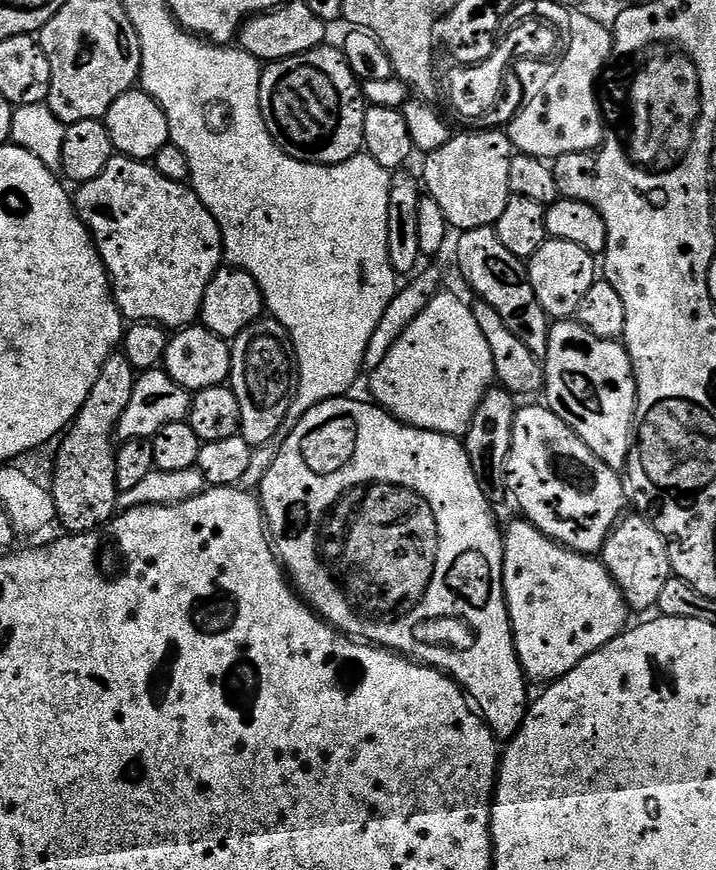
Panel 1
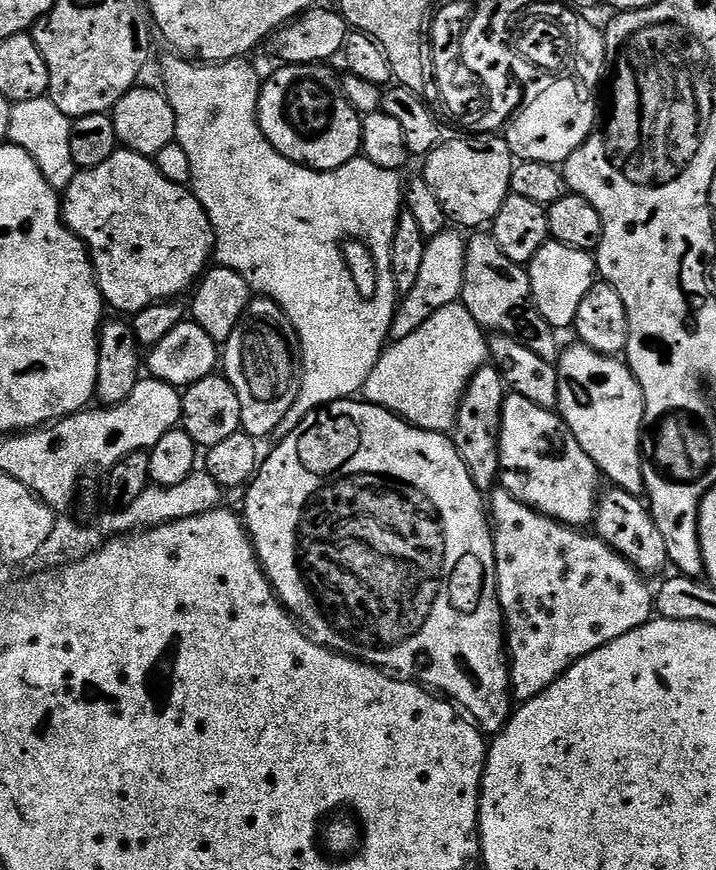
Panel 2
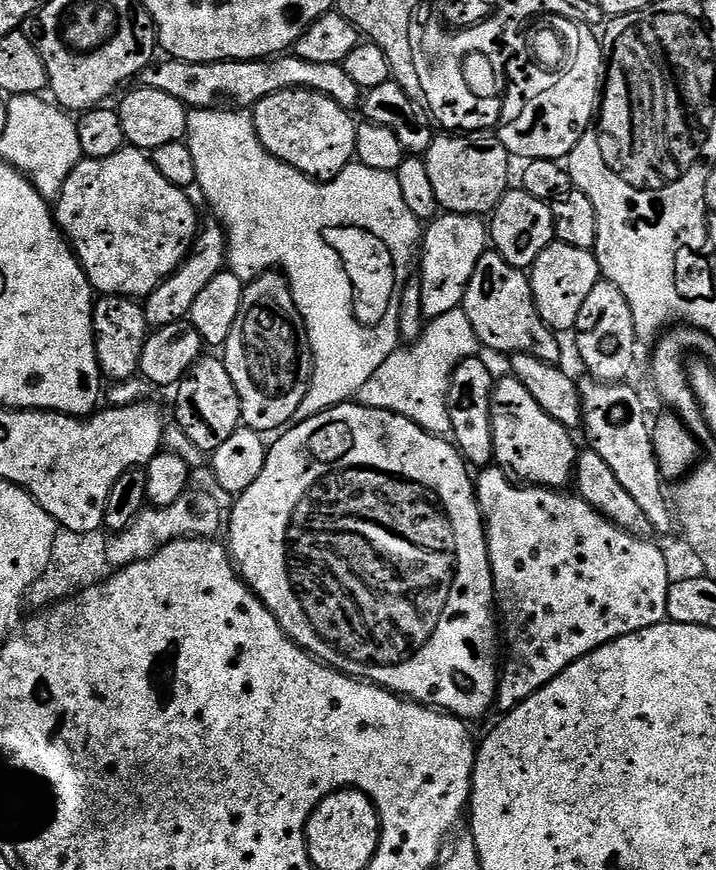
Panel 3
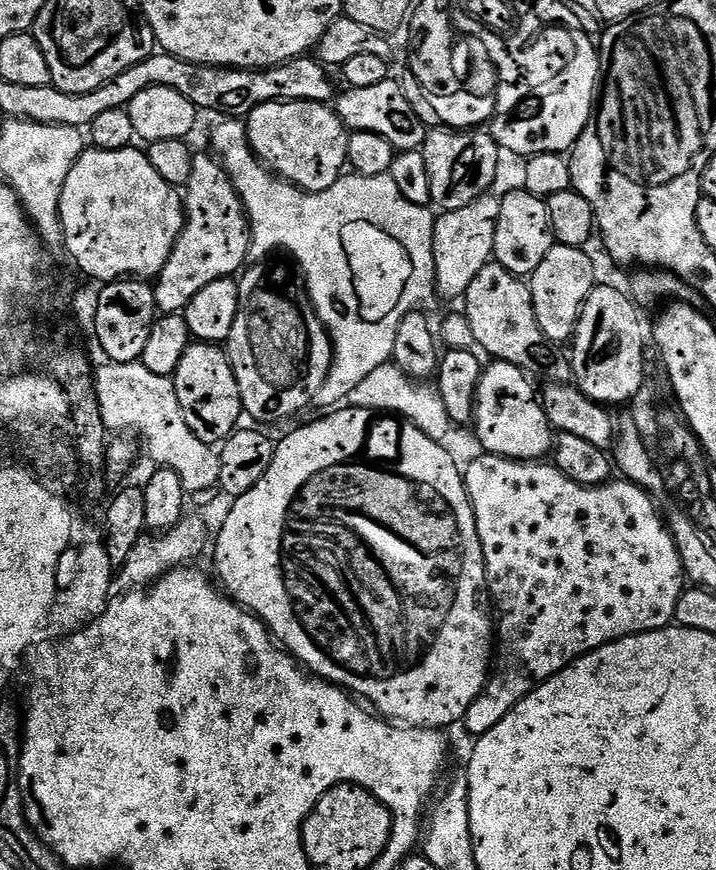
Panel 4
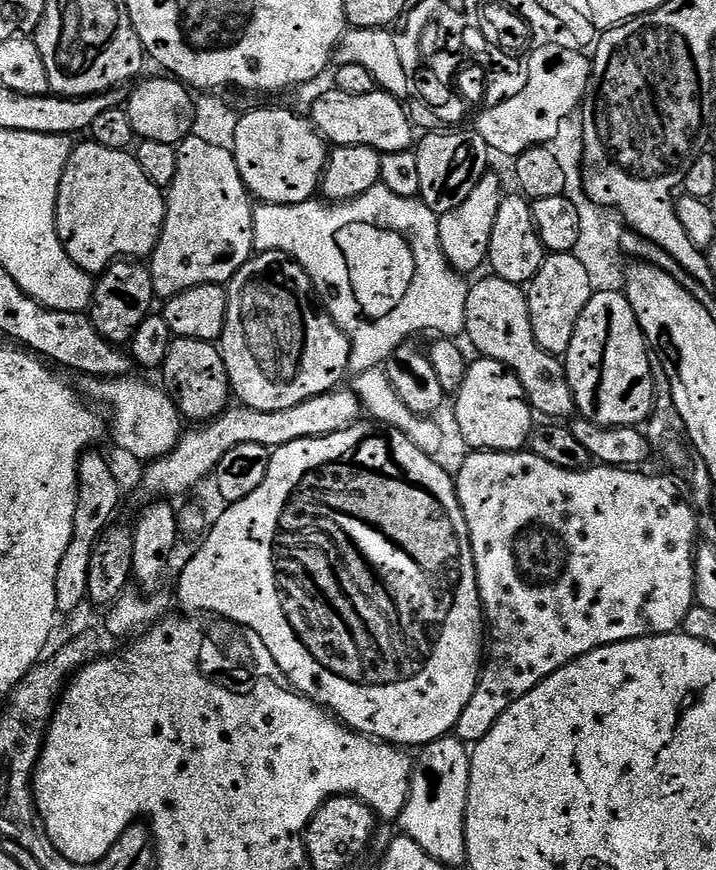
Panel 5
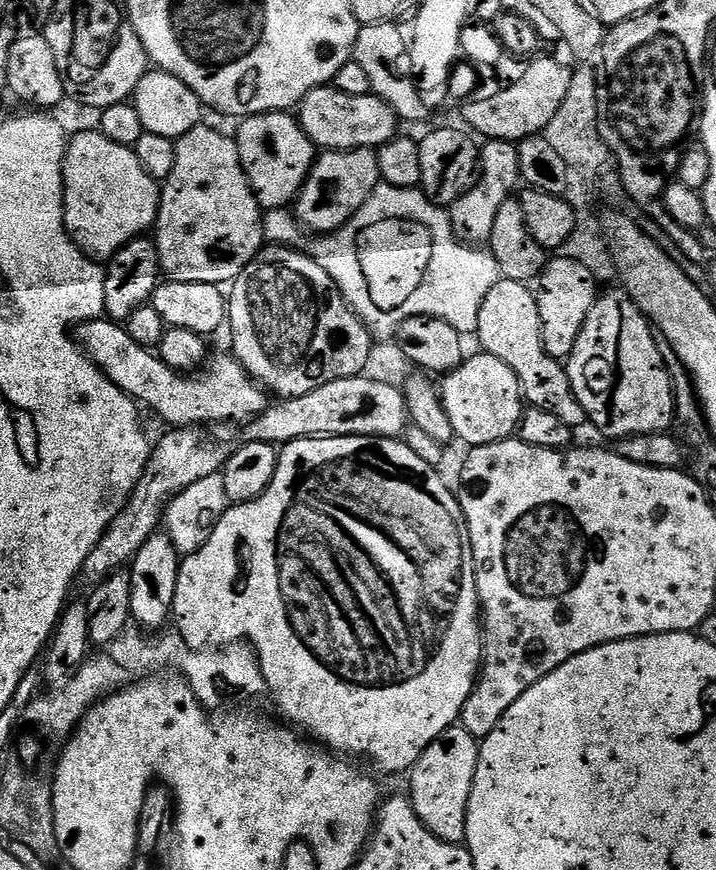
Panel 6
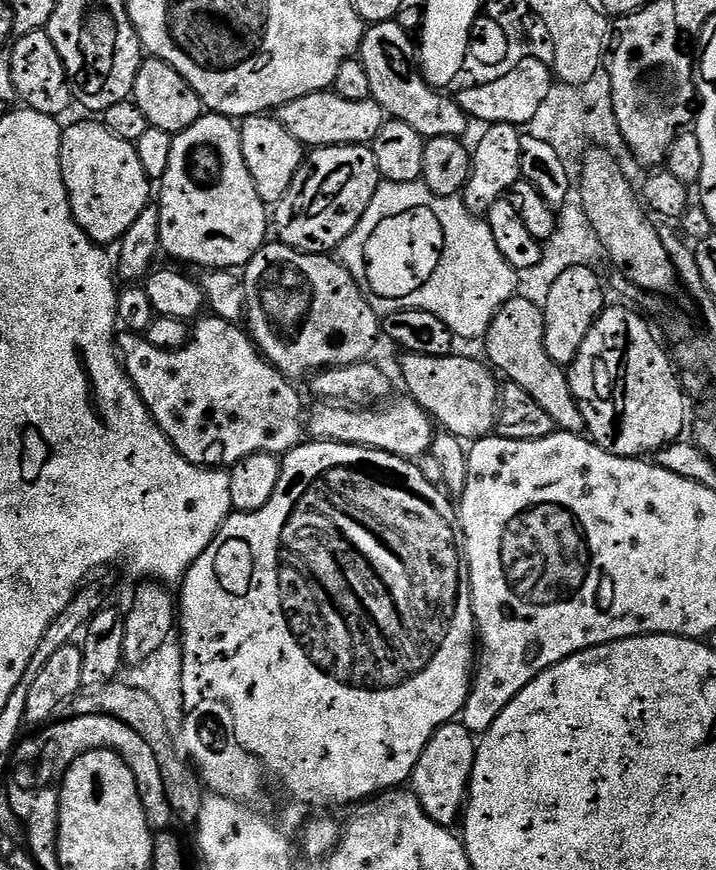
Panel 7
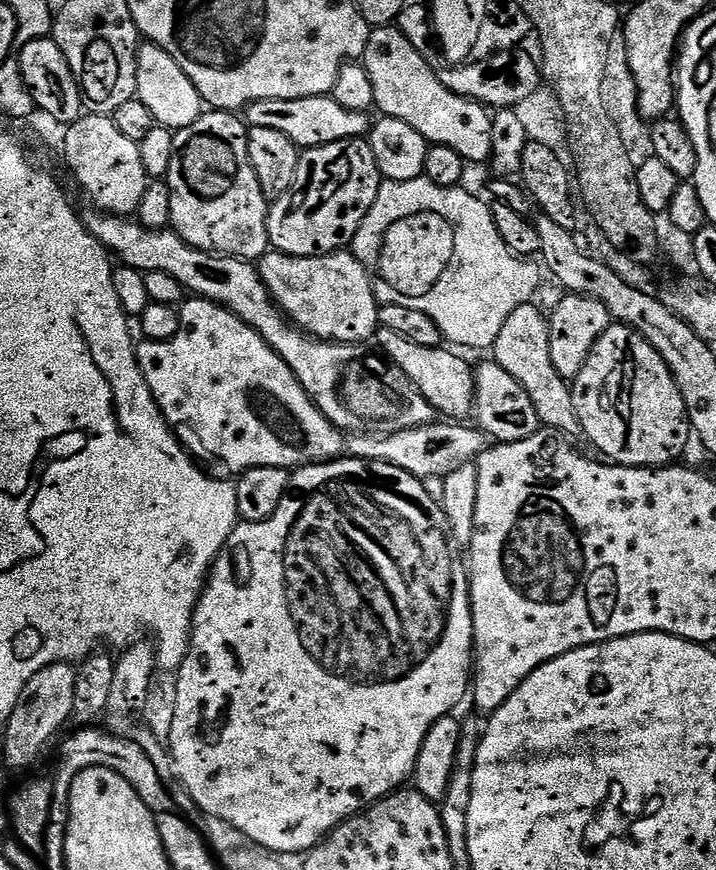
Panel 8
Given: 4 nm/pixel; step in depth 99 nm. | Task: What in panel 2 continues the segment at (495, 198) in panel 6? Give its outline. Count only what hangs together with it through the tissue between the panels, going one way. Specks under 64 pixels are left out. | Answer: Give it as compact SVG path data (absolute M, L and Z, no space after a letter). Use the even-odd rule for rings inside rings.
M446 230L442 234L431 237L425 246L422 266L419 268L418 280L414 288L403 293L396 309L396 315L392 317L393 341L402 338L410 338L417 330L429 320L438 310L457 303L464 291L464 267L466 266L466 240L460 237L459 231Z

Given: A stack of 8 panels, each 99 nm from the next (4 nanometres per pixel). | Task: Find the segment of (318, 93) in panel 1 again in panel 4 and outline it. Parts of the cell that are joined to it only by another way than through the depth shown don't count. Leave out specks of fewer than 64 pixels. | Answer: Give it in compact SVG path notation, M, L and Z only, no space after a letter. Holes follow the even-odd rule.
M309 100L266 102L247 113L246 127L257 160L281 180L287 180L305 192L330 190L330 186L345 175L349 133L328 104Z

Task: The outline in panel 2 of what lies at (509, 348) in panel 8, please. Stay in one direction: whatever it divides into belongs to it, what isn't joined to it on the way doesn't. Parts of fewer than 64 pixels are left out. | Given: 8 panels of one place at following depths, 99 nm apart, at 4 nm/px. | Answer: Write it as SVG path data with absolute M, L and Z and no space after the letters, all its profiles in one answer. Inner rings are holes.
M476 234L466 244L466 266L464 267L464 291L462 303L470 310L470 314L479 322L481 328L492 334L513 336L522 342L538 358L549 362L558 356L556 348L557 333L548 325L546 318L537 310L532 301L532 287L525 265L510 262L502 250L498 250L498 242L490 234Z

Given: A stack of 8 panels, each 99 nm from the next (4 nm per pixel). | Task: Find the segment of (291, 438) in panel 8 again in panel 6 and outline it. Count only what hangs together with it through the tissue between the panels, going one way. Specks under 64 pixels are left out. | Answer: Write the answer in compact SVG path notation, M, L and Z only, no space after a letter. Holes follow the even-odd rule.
M107 318L88 320L75 329L74 336L84 355L104 369L106 378L110 378L114 386L121 388L145 409L148 407L157 412L172 428L224 426L236 422L232 420L247 422L255 420L269 407L265 389L231 354L213 355L203 370L185 374L173 370L153 349L138 346L123 323Z

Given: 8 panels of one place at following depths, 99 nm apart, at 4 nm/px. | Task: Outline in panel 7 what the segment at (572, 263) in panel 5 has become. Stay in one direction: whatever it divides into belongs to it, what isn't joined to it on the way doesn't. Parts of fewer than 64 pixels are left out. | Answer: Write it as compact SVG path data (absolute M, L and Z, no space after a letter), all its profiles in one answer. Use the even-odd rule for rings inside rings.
M595 267L566 269L558 276L558 280L550 286L544 313L544 345L546 354L555 364L570 366L576 361L578 350L582 350L582 342L586 342L586 334L590 334L590 326L600 317L606 307L606 288Z

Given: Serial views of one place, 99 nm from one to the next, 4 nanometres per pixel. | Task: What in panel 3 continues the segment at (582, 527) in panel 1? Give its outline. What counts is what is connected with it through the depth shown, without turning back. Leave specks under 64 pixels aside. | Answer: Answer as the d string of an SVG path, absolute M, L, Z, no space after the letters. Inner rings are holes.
M507 378L492 389L492 433L494 434L494 460L511 479L524 486L539 486L560 490L573 479L576 471L578 447L572 441L573 433L558 423L518 382Z

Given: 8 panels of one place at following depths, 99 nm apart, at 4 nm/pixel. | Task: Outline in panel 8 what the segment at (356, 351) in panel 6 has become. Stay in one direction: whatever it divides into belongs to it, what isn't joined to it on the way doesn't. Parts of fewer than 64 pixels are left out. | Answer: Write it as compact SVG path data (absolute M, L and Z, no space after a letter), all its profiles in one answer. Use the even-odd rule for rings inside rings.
M269 250L258 261L260 276L272 299L296 325L317 340L330 340L334 344L364 344L378 331L381 305L372 289L372 277L351 251L323 252L321 256L291 256L285 252Z

